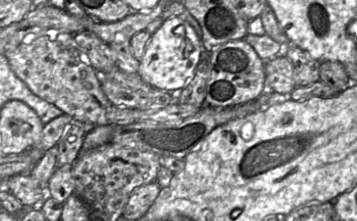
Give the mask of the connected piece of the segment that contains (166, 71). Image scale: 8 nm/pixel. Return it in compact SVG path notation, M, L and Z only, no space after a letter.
M178 16L171 17L150 36L137 73L152 88L178 93L193 78L202 53L201 40L190 24Z

